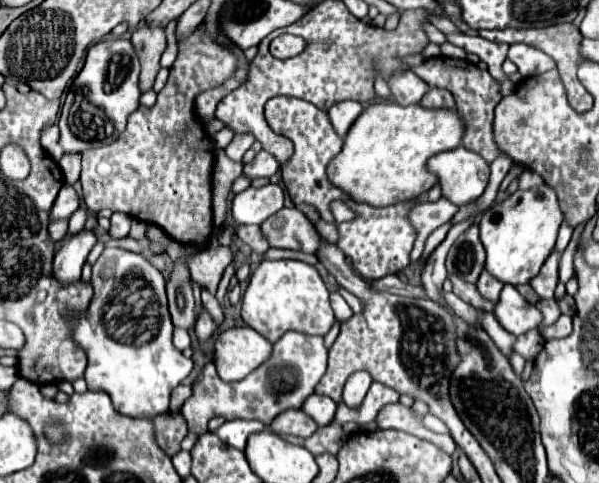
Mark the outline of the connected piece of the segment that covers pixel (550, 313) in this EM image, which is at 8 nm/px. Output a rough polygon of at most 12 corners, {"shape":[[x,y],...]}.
{"shape":[[555,299],[539,301],[537,307],[545,317],[541,325],[559,319],[561,309]]}

